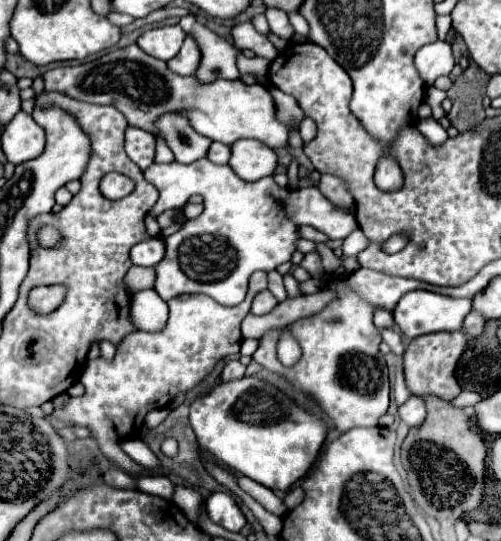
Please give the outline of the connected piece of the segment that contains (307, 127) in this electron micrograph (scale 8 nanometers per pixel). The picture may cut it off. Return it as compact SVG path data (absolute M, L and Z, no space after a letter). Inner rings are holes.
M304 117L302 119L302 123L300 123L300 137L302 137L302 141L304 143L310 143L314 137L316 137L316 123L314 123L314 119L310 119L310 117Z

